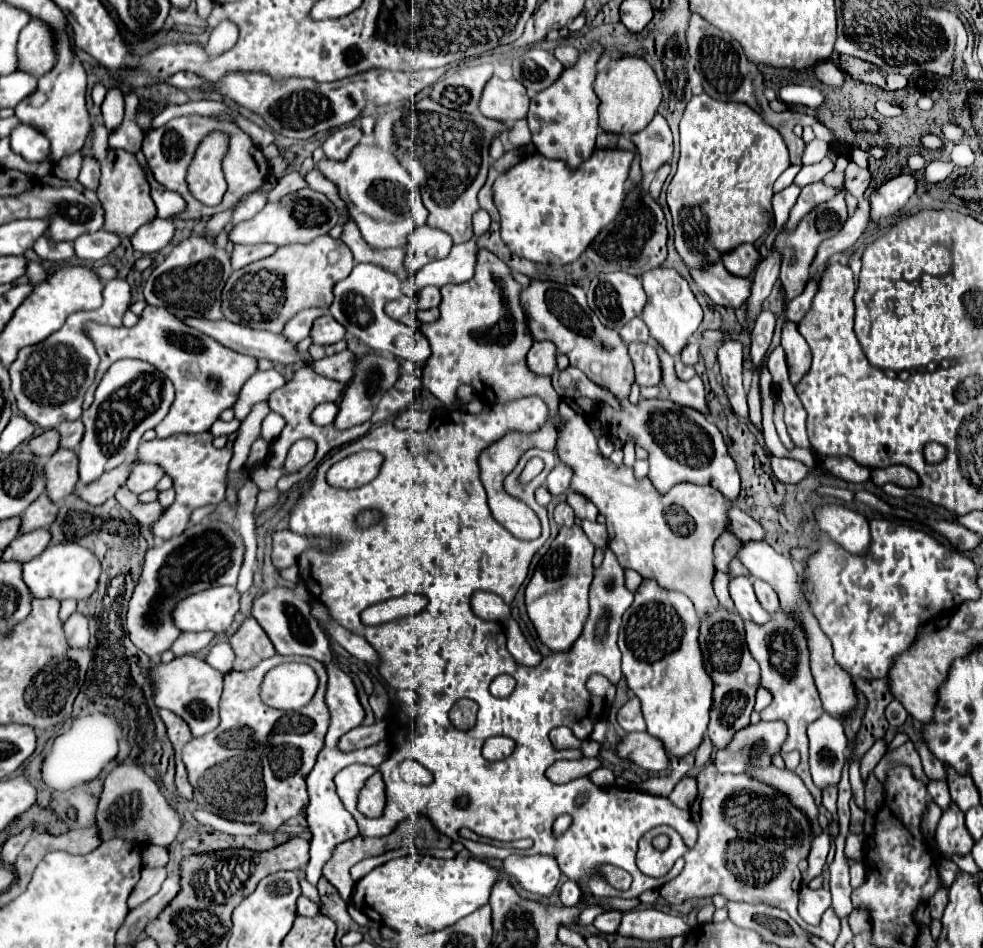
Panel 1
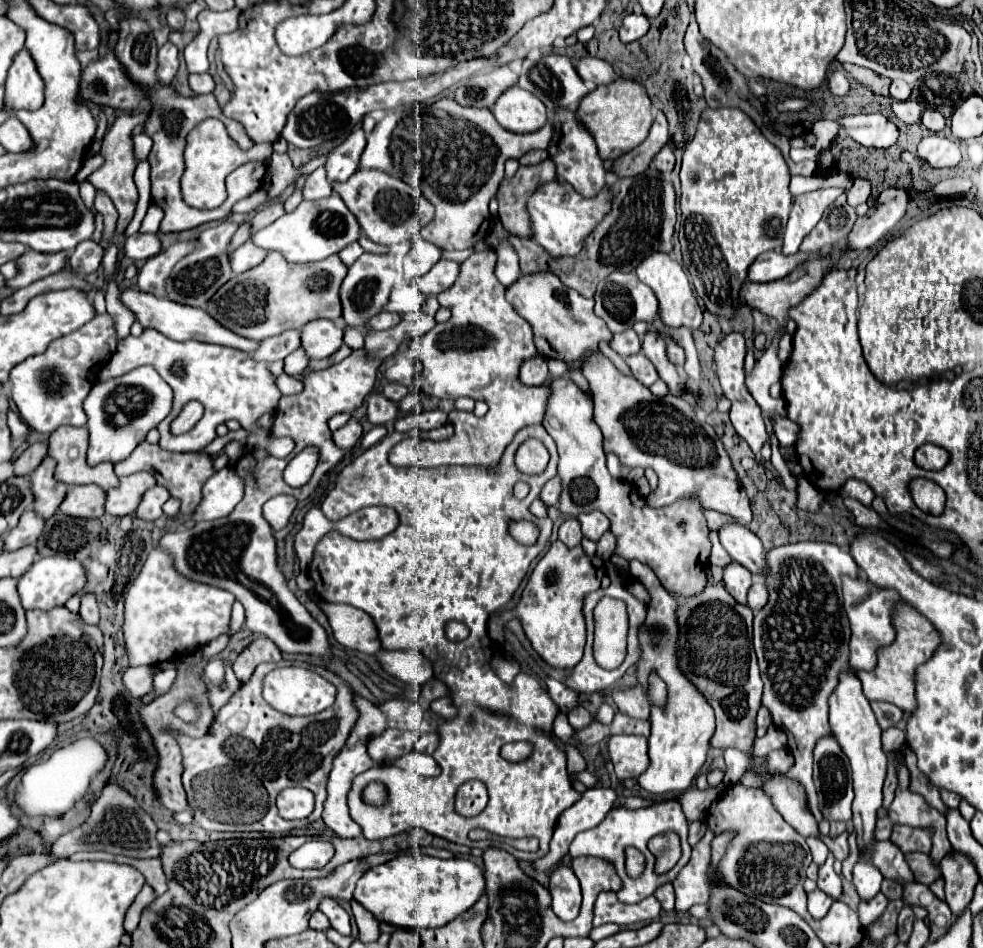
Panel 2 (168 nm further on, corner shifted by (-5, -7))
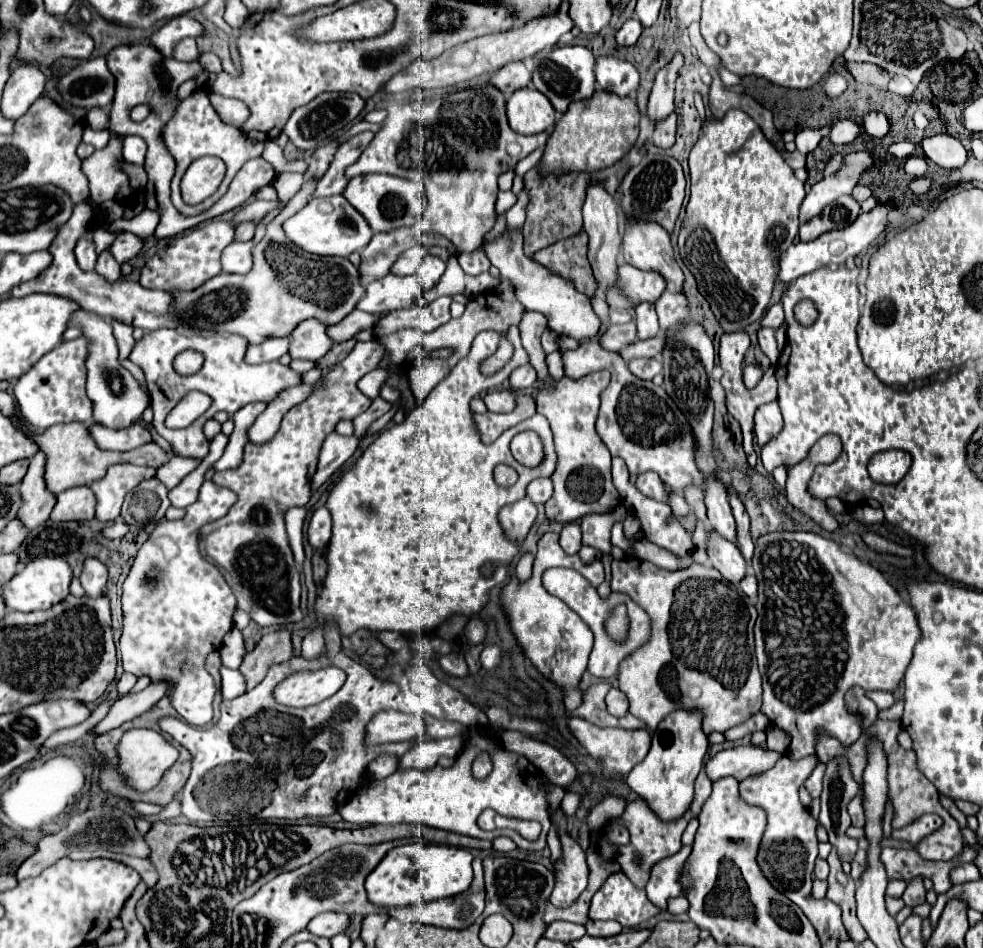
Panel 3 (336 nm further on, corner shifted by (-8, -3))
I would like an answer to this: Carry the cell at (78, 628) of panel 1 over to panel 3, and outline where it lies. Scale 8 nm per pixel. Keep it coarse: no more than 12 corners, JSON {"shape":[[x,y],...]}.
{"shape":[[86,557],[80,581],[90,597],[102,595],[106,565]]}

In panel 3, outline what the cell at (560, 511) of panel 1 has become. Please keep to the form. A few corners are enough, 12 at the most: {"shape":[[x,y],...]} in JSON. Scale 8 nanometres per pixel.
{"shape":[[566,523],[560,547],[574,555],[582,547],[580,525]]}

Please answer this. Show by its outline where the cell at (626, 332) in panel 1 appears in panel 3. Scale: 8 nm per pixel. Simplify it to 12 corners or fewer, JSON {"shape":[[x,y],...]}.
{"shape":[[634,323],[610,325],[598,339],[608,351],[620,351],[636,339]]}

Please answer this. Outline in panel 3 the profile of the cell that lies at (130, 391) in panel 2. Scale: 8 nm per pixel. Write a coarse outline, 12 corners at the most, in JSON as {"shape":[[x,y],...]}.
{"shape":[[84,309],[94,421],[128,427],[150,399],[120,365],[112,325]]}

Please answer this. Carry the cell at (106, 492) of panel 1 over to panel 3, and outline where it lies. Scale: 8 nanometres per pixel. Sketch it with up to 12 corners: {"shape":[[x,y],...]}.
{"shape":[[86,485],[58,495],[52,521],[94,519],[96,497]]}

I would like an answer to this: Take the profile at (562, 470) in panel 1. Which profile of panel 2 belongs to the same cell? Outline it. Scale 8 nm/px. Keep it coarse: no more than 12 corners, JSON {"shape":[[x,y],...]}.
{"shape":[[561,479],[545,483],[541,497],[547,505],[557,505]]}

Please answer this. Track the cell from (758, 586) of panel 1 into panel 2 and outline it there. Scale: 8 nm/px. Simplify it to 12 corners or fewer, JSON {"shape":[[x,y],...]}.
{"shape":[[753,579],[747,599],[753,613],[769,603],[763,579]]}

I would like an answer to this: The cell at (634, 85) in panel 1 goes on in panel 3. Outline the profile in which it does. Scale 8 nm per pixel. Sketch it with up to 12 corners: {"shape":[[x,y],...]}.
{"shape":[[596,91],[556,123],[550,173],[616,165],[638,139],[636,99]]}

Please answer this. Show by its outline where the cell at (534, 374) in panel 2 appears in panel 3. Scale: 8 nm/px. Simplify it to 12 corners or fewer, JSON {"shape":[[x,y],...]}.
{"shape":[[522,365],[512,371],[510,387],[514,391],[536,383],[534,367]]}

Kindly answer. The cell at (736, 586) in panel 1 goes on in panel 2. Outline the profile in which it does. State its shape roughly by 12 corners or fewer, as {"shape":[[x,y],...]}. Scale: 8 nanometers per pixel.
{"shape":[[737,563],[725,567],[725,589],[747,605],[753,585],[749,571]]}

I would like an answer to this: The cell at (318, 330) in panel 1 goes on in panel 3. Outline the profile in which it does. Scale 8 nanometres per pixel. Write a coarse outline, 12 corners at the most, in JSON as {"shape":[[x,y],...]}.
{"shape":[[306,319],[290,333],[292,359],[318,361],[330,351],[326,325]]}

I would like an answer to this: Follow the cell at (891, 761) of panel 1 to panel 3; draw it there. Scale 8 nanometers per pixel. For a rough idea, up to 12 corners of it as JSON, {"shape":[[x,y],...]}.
{"shape":[[940,795],[940,803],[948,809],[948,813],[966,827],[964,813],[956,807],[956,803],[944,795]]}

